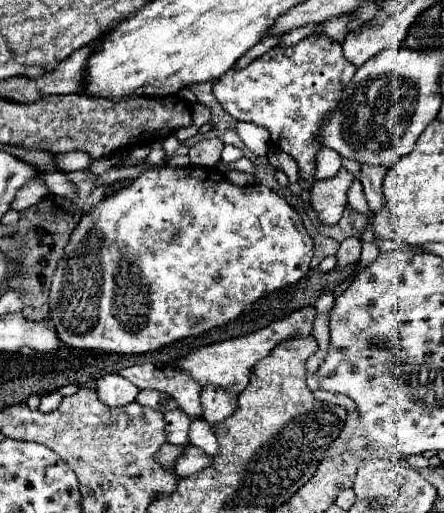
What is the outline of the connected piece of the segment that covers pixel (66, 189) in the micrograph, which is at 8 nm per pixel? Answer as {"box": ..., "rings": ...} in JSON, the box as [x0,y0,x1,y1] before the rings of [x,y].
{"box":[40,171,74,199],"rings":[[[40,171],[40,175],[44,177],[44,185],[50,193],[56,193],[56,195],[62,195],[62,197],[68,197],[68,199],[74,199],[74,185],[68,183],[66,175],[60,173],[60,171]]]}

